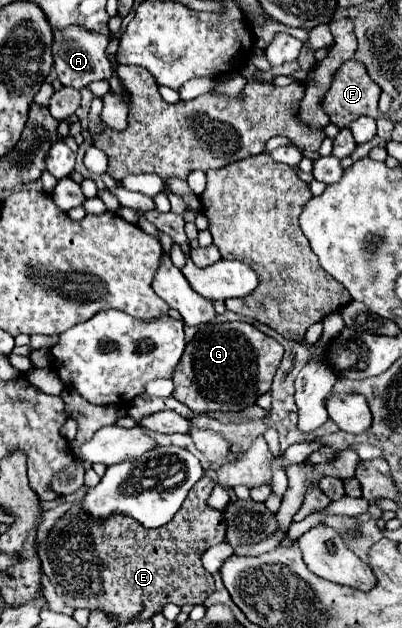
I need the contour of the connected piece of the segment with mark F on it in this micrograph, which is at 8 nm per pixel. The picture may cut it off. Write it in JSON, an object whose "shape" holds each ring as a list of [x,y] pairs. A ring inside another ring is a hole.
{"shape":[[[350,59],[336,71],[332,87],[324,99],[324,111],[338,127],[348,127],[360,115],[380,119],[380,93],[382,91],[374,85],[364,65]]]}

